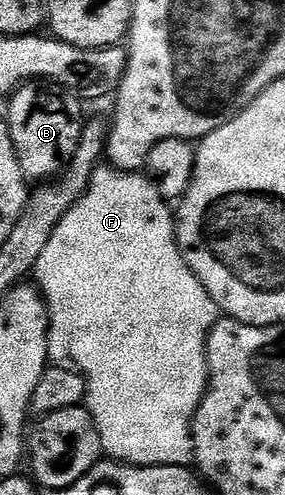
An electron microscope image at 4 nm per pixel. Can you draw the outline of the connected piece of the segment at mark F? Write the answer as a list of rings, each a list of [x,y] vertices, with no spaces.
[[[98,167],[89,181],[87,191],[69,208],[69,213],[55,227],[55,235],[47,243],[35,270],[35,284],[49,308],[51,337],[61,344],[72,364],[85,376],[84,408],[95,419],[106,458],[126,465],[184,465],[193,461],[193,417],[209,388],[209,332],[219,319],[219,310],[203,283],[193,274],[177,245],[177,223],[170,202],[161,196],[156,185],[141,173],[122,173],[112,167]]]

